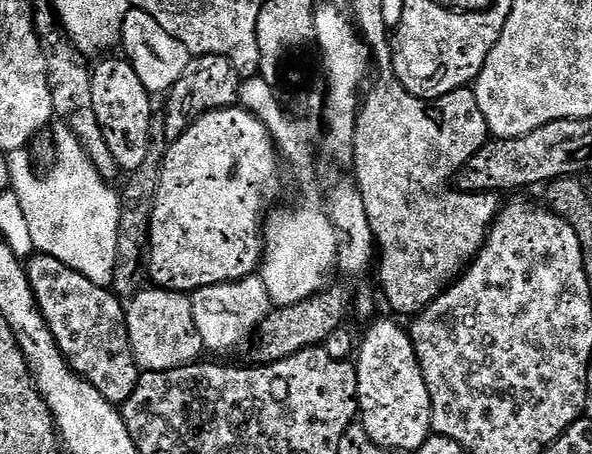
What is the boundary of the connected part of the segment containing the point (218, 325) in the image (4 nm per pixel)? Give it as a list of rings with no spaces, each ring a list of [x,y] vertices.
[[[258,275],[243,277],[241,281],[227,281],[202,287],[191,294],[191,299],[198,335],[202,335],[205,350],[213,349],[216,353],[236,349],[244,340],[247,342],[263,323],[270,308],[268,292]]]

